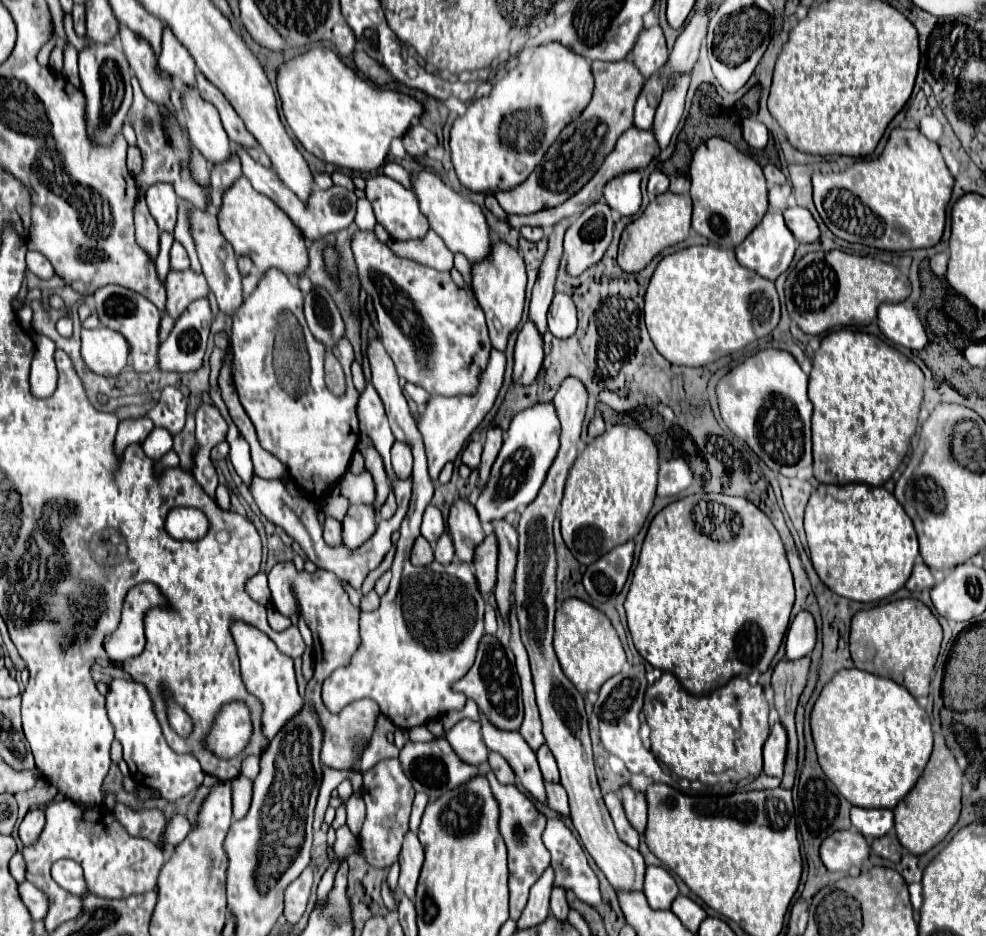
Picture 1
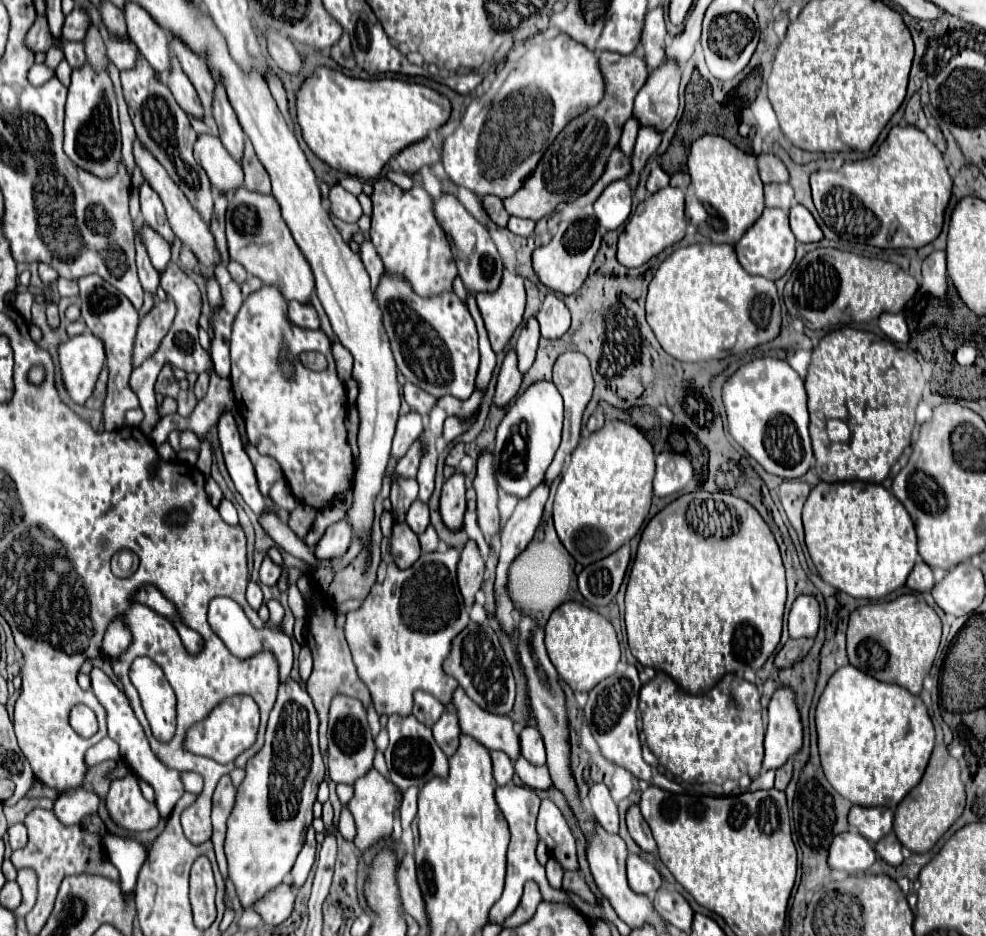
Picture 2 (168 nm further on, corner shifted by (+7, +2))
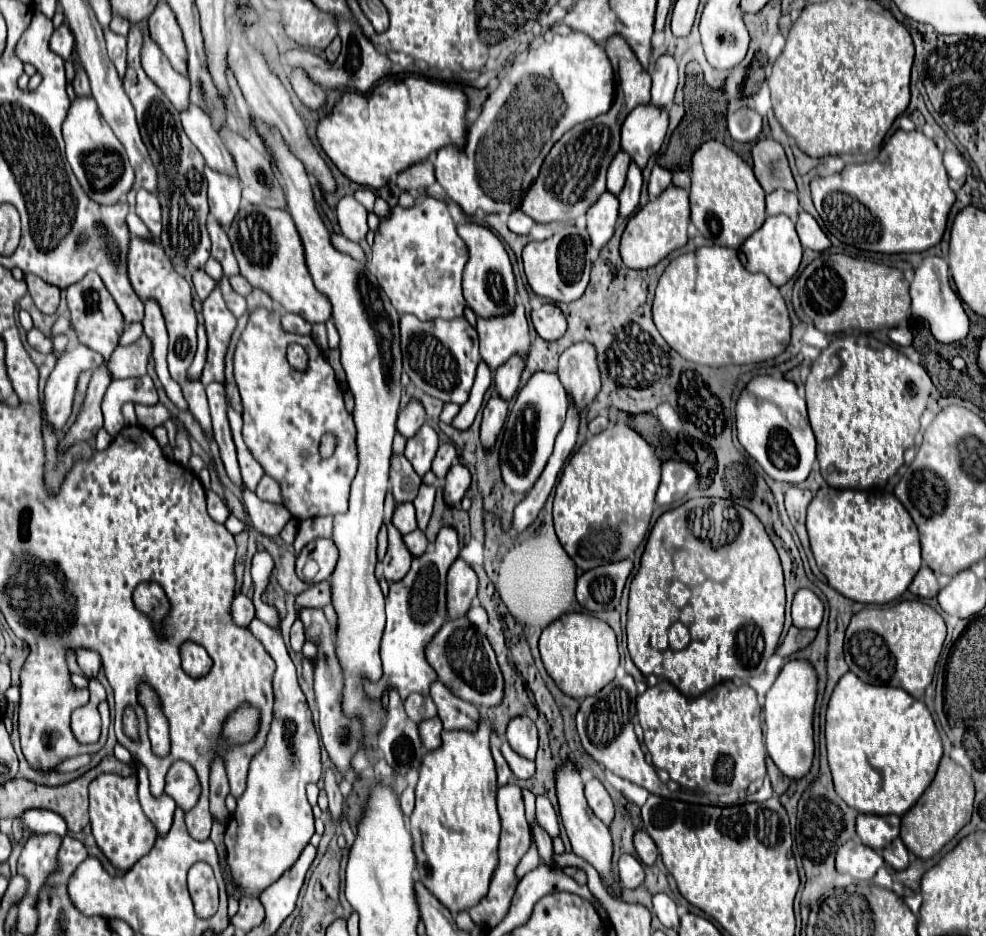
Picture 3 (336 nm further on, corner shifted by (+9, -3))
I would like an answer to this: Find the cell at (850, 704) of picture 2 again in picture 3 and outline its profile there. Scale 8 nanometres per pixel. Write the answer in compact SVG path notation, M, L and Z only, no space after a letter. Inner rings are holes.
M845 673L835 685L825 715L827 761L839 797L859 813L903 815L929 787L943 755L941 737L923 701L895 687L875 687L861 681L855 673Z

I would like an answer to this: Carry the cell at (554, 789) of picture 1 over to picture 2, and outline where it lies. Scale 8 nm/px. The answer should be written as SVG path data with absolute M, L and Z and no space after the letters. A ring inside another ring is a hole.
M523 756L517 758L515 762L515 772L517 776L523 780L523 784L531 786L531 788L549 788L551 786L551 776L549 776L549 770L547 766L535 766L535 764L529 764Z

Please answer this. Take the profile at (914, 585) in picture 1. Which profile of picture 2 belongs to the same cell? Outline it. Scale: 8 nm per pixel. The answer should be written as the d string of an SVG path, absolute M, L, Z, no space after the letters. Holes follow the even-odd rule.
M919 560L915 564L915 568L911 570L909 578L907 578L907 586L915 592L925 592L925 590L931 590L935 586L935 578L933 578L933 570L923 562Z

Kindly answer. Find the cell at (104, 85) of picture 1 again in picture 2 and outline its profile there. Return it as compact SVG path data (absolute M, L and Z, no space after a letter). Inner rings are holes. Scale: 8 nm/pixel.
M89 64L71 74L71 86L65 106L65 154L85 172L93 172L93 176L115 176L121 164L121 130L119 130L119 114L117 114L117 98L113 90L113 82L107 72L97 74Z

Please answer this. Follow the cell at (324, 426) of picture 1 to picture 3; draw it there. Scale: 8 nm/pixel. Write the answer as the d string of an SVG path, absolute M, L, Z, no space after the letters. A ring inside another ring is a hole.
M257 307L251 311L247 327L237 343L233 365L235 365L235 381L243 401L243 439L251 449L253 457L263 465L265 473L271 475L281 485L283 501L285 507L291 511L291 515L303 521L311 517L345 513L349 499L349 485L355 477L355 467L357 467L355 425L353 417L345 411L343 391L335 381L335 373L331 365L325 361L313 337L287 333L281 327L281 313L277 309L267 311L265 307ZM291 343L303 345L309 355L309 369L305 373L295 371L285 359L287 345ZM323 433L333 433L339 439L335 453L329 459L321 459L319 455L319 439Z

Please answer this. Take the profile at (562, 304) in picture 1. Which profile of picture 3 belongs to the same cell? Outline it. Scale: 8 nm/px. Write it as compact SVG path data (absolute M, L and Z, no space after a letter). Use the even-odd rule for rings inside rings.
M545 303L541 309L533 311L531 321L533 321L533 327L539 333L539 337L545 341L561 339L567 331L565 315L555 303Z

